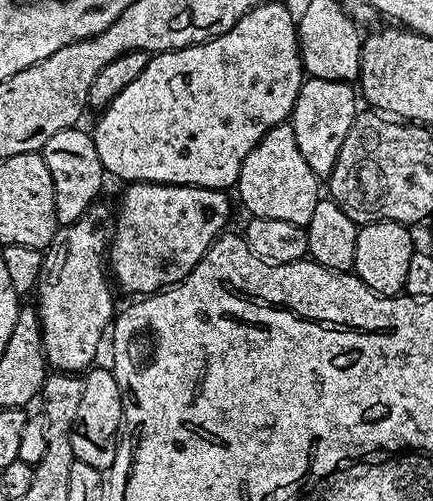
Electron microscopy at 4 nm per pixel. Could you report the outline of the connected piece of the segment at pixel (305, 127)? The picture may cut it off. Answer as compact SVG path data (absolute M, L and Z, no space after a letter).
M326 78L305 79L298 90L290 123L294 138L298 138L298 150L302 150L306 166L314 170L317 178L327 178L334 170L334 162L338 162L338 150L342 150L342 142L346 142L346 133L349 132L358 111L356 96L358 100L357 89L351 83Z

